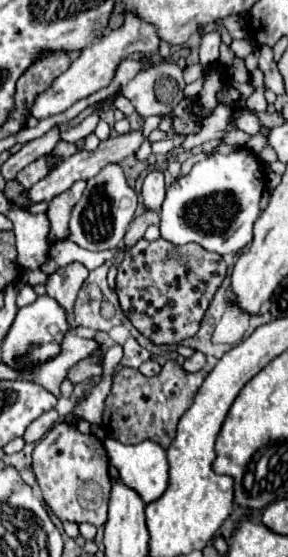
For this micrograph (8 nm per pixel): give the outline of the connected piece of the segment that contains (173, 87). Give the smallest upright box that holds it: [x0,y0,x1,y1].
[120,62,184,118]

